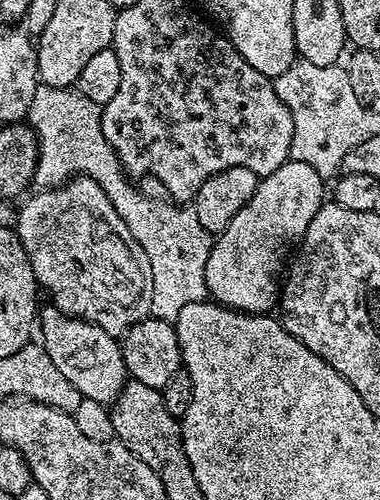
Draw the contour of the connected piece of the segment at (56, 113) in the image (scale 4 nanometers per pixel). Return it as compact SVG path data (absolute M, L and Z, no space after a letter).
M40 86L35 91L29 113L30 127L34 128L40 146L34 187L39 190L57 188L77 175L97 181L121 214L125 226L129 226L133 238L141 242L141 250L149 254L149 266L153 270L151 316L173 322L185 306L208 299L205 272L213 243L212 233L197 222L194 207L172 202L162 195L146 196L131 185L134 183L123 171L113 146L105 138L102 118L100 105L89 102L78 90Z

